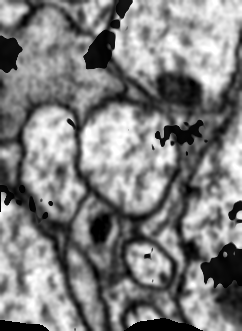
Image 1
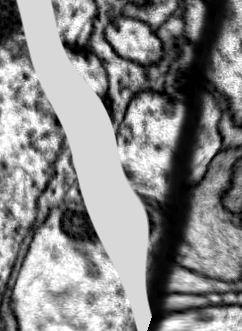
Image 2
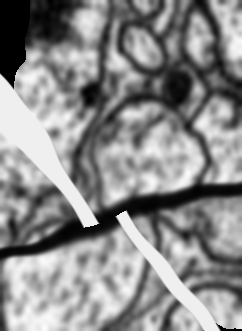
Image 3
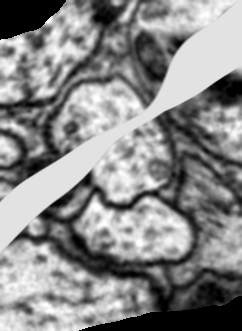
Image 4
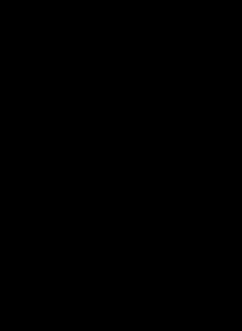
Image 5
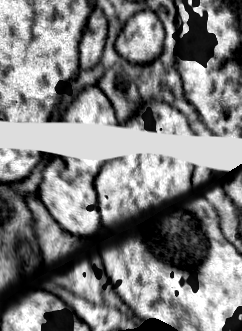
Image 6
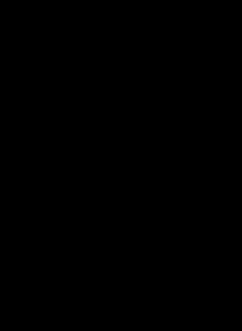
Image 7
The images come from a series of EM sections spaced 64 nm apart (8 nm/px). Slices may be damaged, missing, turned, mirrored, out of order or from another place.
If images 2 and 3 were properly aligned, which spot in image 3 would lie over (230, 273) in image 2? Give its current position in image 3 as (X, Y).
(234, 251)

